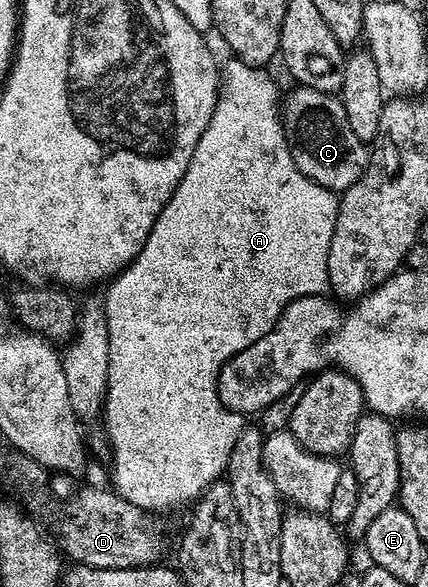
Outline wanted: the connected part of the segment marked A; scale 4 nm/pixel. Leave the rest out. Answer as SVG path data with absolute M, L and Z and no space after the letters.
M229 58L223 64L219 72L217 105L211 114L211 122L207 130L203 130L195 146L195 154L175 194L171 194L167 206L163 206L155 226L151 226L151 234L146 238L143 250L139 250L137 257L123 271L112 277L108 285L109 293L105 296L105 304L103 303L109 335L109 385L105 391L103 421L105 420L104 431L107 433L111 461L113 460L111 484L118 496L131 502L136 508L144 508L150 514L196 501L210 484L220 481L228 469L231 446L235 446L235 438L239 438L239 434L247 427L247 420L242 413L225 408L219 398L217 376L222 366L235 354L247 350L247 346L259 342L263 334L270 332L292 300L304 296L319 296L329 288L327 258L331 250L331 238L335 234L339 196L329 188L308 180L299 170L299 166L295 166L295 158L291 158L285 137L281 105L283 96L277 93L276 82L265 71L264 67L244 64L236 58Z

